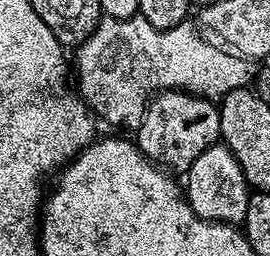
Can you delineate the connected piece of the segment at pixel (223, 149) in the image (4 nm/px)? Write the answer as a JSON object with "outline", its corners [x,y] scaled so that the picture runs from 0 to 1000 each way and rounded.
{"outline":[[[830,563],[778,566],[685,664],[681,750],[689,789],[726,824],[733,848],[774,863],[822,863],[833,879],[893,883],[919,840],[930,730],[911,711],[889,637],[874,637],[874,605]]]}

